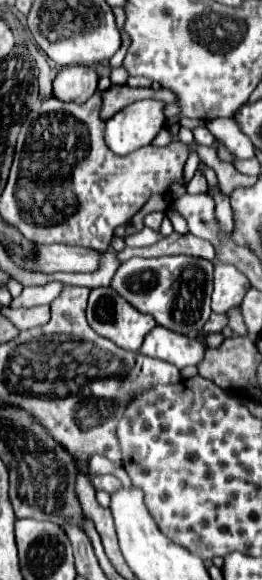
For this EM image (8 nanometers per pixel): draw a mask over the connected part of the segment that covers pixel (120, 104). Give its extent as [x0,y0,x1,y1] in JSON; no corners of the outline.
[100,85,176,121]

